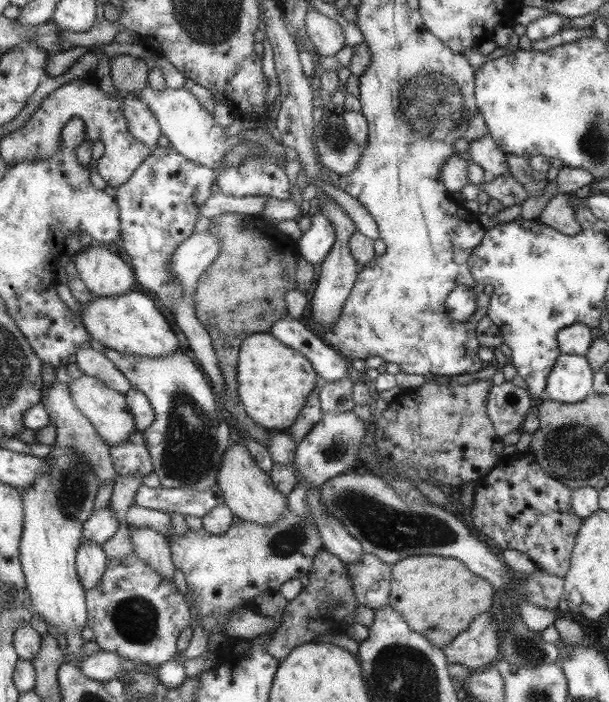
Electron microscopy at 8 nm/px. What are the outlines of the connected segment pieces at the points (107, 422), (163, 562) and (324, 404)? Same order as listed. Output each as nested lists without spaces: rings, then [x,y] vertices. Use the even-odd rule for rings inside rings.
[[[83,375],[81,378],[75,378],[69,384],[70,396],[75,404],[75,409],[87,418],[98,432],[99,437],[105,443],[113,446],[113,444],[121,444],[123,440],[127,440],[127,436],[131,436],[131,432],[135,432],[135,424],[133,417],[128,412],[124,394],[111,390],[103,384],[103,381],[97,380],[91,376]]]
[[[130,527],[130,539],[134,544],[134,554],[165,580],[172,580],[174,570],[170,548],[165,537],[148,528]]]
[[[354,379],[324,383],[319,389],[319,404],[322,414],[339,414],[352,411],[354,408],[352,388]]]

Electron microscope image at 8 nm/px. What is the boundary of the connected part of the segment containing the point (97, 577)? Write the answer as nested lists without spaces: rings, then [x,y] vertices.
[[[82,538],[76,553],[75,566],[78,581],[82,583],[84,591],[101,584],[106,565],[106,553],[102,550],[102,545],[93,544]]]

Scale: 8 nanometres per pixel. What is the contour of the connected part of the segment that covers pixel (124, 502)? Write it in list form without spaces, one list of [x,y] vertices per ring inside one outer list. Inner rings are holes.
[[[132,474],[131,476],[116,475],[116,480],[112,484],[112,494],[109,500],[109,509],[114,519],[119,525],[126,522],[127,510],[133,506],[134,490],[141,484],[141,478]]]

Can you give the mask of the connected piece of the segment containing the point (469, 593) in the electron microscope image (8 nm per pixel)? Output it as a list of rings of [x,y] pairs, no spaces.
[[[433,555],[405,557],[392,564],[389,595],[387,604],[404,616],[409,622],[411,630],[418,631],[439,649],[448,646],[459,632],[463,632],[467,628],[467,624],[474,620],[475,616],[487,611],[493,600],[493,590],[486,579],[471,574],[461,562],[457,562],[453,558]]]

